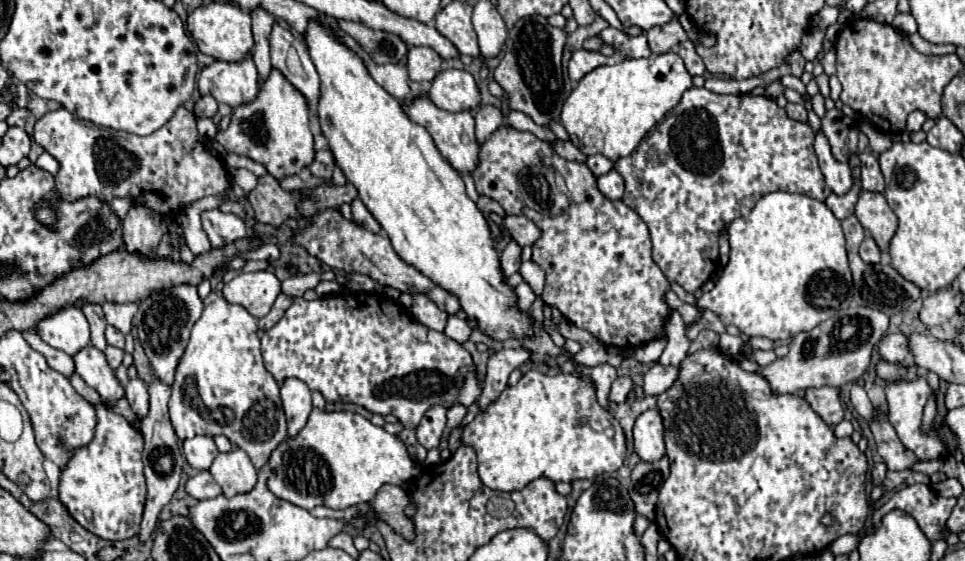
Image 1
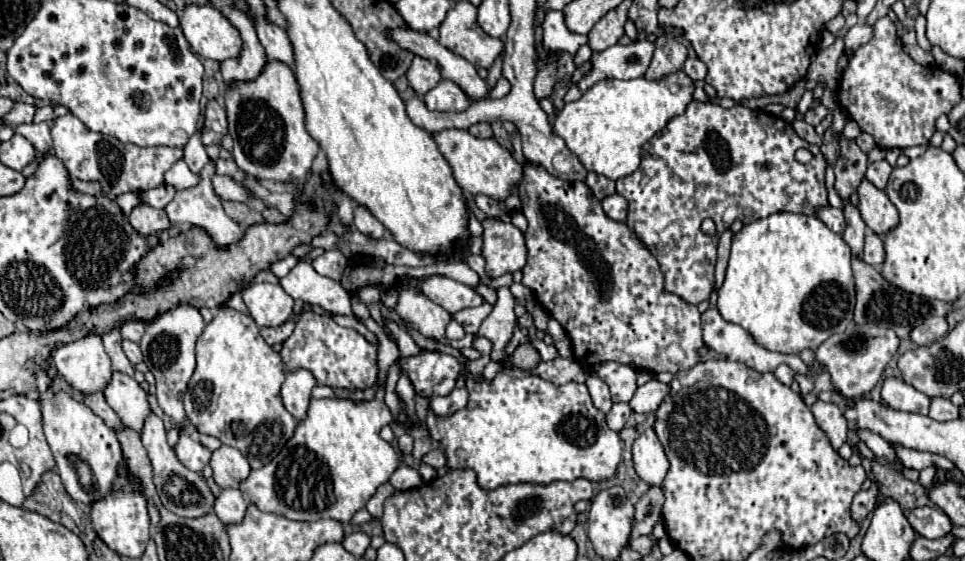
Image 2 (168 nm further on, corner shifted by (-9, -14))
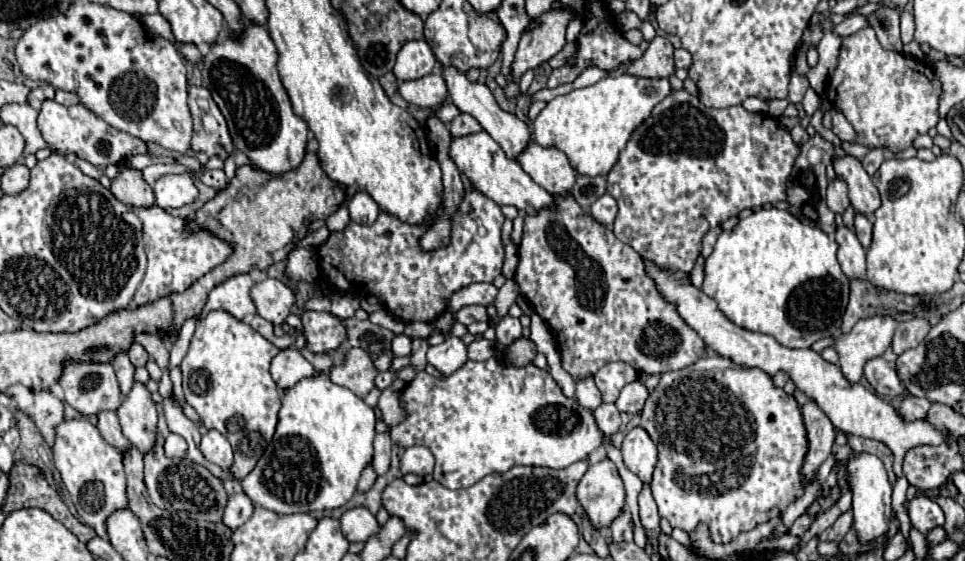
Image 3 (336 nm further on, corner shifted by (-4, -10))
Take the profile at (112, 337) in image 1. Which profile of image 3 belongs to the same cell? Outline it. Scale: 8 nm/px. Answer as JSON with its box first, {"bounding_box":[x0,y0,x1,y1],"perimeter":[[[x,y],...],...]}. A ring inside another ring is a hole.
{"bounding_box":[128,343,148,367],"perimeter":[[[134,343],[132,347],[130,347],[130,351],[128,351],[128,357],[130,357],[130,361],[136,365],[136,367],[144,367],[146,363],[148,363],[148,353],[146,353],[146,349],[142,347],[142,345],[138,345],[138,343]]]}

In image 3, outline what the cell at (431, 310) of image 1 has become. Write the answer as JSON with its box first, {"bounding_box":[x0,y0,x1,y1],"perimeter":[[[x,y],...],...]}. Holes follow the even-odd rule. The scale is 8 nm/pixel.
{"bounding_box":[316,191,506,323],"perimeter":[[[466,191],[458,209],[452,213],[450,243],[434,251],[422,251],[420,237],[436,219],[438,215],[428,215],[424,223],[410,225],[386,211],[380,211],[372,225],[350,221],[342,231],[332,231],[316,249],[320,269],[328,283],[340,293],[356,297],[366,297],[368,293],[404,323],[430,323],[446,311],[448,299],[454,291],[476,281],[492,283],[502,273],[504,261],[500,231],[506,217],[500,207],[480,191]]]}

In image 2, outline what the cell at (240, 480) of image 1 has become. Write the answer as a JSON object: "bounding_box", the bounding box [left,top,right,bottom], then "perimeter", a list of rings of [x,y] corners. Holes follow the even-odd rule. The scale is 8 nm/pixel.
{"bounding_box":[211,447,251,489],"perimeter":[[[221,447],[213,451],[211,459],[213,479],[221,489],[239,489],[239,483],[245,481],[251,473],[249,461],[233,447]]]}

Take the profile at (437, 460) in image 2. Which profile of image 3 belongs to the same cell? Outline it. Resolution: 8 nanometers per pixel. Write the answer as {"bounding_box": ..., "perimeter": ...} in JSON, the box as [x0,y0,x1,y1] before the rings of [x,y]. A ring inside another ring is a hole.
{"bounding_box":[400,447,434,475],"perimeter":[[[408,447],[400,457],[400,471],[402,475],[430,475],[434,469],[432,453],[426,447]]]}

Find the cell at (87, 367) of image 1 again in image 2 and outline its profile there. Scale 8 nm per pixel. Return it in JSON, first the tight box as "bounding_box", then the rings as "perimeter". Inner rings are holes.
{"bounding_box":[103,371,149,431],"perimeter":[[[113,371],[111,381],[103,389],[103,395],[107,405],[119,415],[125,427],[141,431],[141,423],[145,421],[145,415],[149,415],[149,401],[147,393],[133,377]]]}

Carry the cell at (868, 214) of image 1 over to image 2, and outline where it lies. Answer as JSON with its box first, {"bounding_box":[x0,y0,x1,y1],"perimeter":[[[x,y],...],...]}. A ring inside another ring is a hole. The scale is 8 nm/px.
{"bounding_box":[857,179,899,237],"perimeter":[[[867,179],[861,181],[857,191],[859,191],[859,205],[857,207],[861,211],[861,219],[865,221],[865,225],[873,233],[883,237],[899,225],[897,207],[889,201],[885,191],[879,191]]]}

